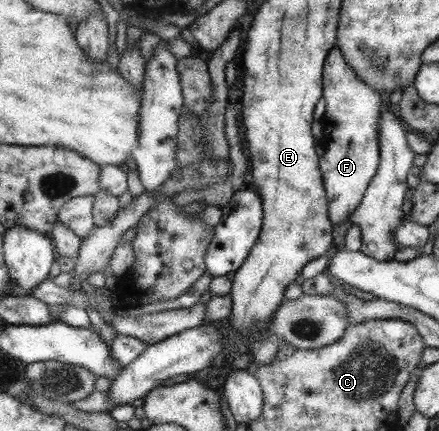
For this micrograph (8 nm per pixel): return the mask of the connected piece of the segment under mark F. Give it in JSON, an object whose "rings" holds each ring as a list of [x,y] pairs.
{"rings":[[[336,47],[326,56],[322,81],[325,112],[320,119],[324,133],[321,140],[324,150],[320,159],[321,173],[325,179],[326,198],[329,199],[330,221],[339,224],[353,215],[380,164],[378,137],[382,94],[366,85],[348,67],[341,50]]]}

